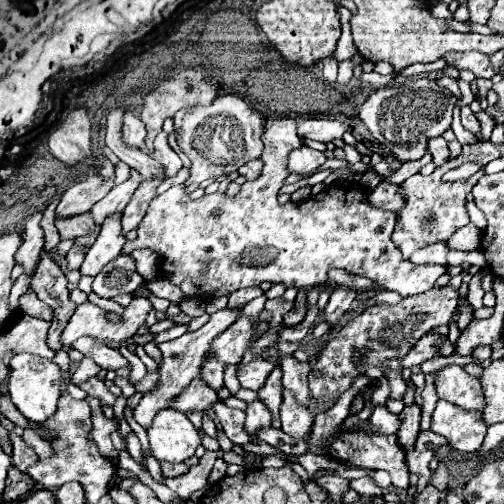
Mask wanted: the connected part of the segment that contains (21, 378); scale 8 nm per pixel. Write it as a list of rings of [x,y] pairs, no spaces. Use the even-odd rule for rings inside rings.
[[[18,353],[10,361],[10,375],[8,375],[8,391],[12,397],[12,403],[18,407],[18,411],[36,423],[44,423],[50,415],[56,413],[56,403],[60,399],[60,383],[62,383],[62,371],[54,361],[42,359],[38,355],[30,353]]]

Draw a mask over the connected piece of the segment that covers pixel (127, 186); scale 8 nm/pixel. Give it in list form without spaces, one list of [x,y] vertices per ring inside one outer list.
[[[132,171],[132,175],[130,175],[128,181],[124,181],[122,185],[116,185],[104,199],[100,199],[100,201],[90,209],[96,225],[102,225],[110,215],[124,211],[124,207],[126,207],[126,203],[130,201],[132,193],[134,193],[136,187],[140,185],[140,179],[142,179],[142,177],[138,175],[138,171]]]

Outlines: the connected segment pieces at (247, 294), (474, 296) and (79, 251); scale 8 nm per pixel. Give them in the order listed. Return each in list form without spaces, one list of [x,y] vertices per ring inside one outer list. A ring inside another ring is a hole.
[[[248,287],[248,289],[238,289],[234,293],[230,293],[228,297],[228,309],[240,309],[246,303],[250,303],[252,299],[260,297],[264,291],[260,287]]]
[[[476,273],[468,285],[468,303],[472,307],[482,307],[482,297],[484,297],[484,291],[480,287],[480,273]]]
[[[74,246],[70,249],[70,253],[66,255],[66,261],[68,261],[68,271],[78,271],[82,261],[85,257],[85,248],[80,246]]]

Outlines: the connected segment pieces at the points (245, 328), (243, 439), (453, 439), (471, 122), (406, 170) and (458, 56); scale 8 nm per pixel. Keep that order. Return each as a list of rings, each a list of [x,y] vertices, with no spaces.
[[[240,315],[224,335],[218,335],[212,341],[212,349],[208,351],[208,359],[204,361],[204,371],[200,371],[200,379],[214,391],[224,387],[224,369],[228,365],[238,365],[248,343],[254,337],[254,327],[248,317]]]
[[[222,401],[212,405],[212,411],[220,419],[222,431],[230,437],[232,443],[236,443],[236,445],[246,445],[248,443],[248,435],[244,431],[244,411],[230,409]]]
[[[442,399],[432,413],[430,429],[446,437],[450,447],[460,453],[474,453],[482,447],[482,441],[486,437],[482,411],[464,411]]]
[[[462,107],[460,111],[462,111],[462,125],[464,125],[464,129],[470,131],[470,133],[474,133],[474,135],[480,133],[480,121],[472,113],[472,109],[470,107]]]
[[[429,152],[426,153],[422,158],[415,161],[408,161],[402,163],[399,169],[396,170],[388,179],[382,181],[388,181],[396,185],[402,184],[408,177],[416,174],[426,164],[432,162],[432,156]]]
[[[476,51],[446,53],[444,59],[446,59],[446,65],[452,65],[452,67],[456,67],[456,69],[460,69],[460,71],[462,71],[462,69],[470,69],[476,77],[490,79],[490,77],[494,75],[488,57],[482,55],[482,53],[476,53]]]

